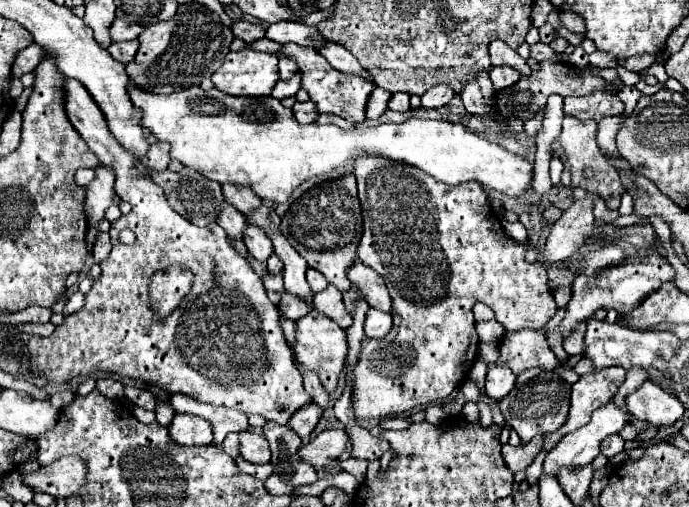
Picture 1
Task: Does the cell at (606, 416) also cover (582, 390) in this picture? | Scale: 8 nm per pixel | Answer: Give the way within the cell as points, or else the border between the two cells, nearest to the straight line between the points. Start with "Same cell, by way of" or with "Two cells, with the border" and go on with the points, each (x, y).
Two cells, with the border (557, 443), (567, 433), (572, 433), (579, 429), (579, 427), (587, 425), (591, 420), (592, 414), (597, 409), (608, 405), (608, 402), (613, 400)

